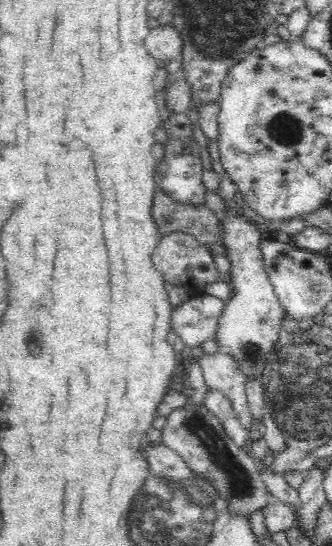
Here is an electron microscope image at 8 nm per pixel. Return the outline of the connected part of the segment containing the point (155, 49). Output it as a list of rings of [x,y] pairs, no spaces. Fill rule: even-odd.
[[[159,25],[151,29],[146,37],[144,46],[149,56],[166,63],[179,60],[182,52],[182,39],[173,25]]]

